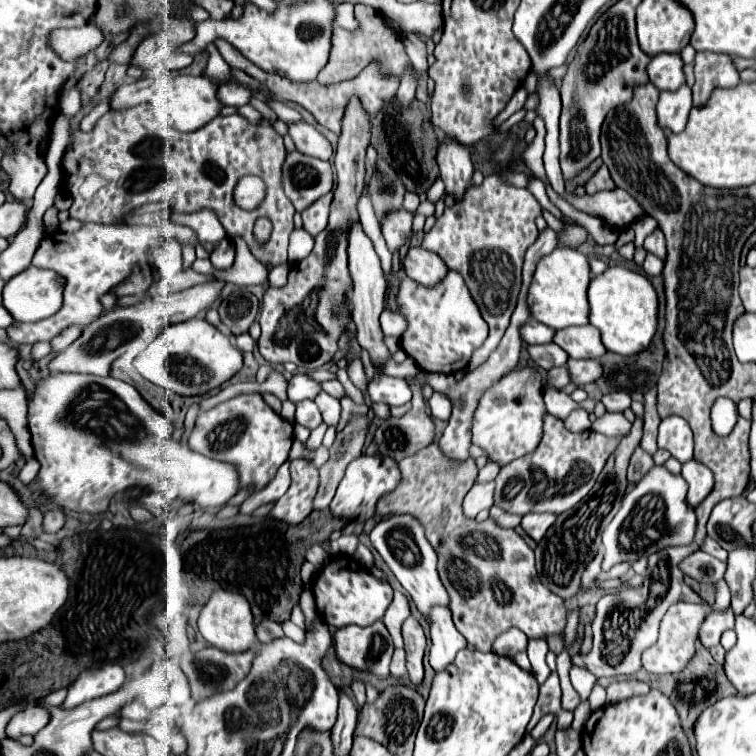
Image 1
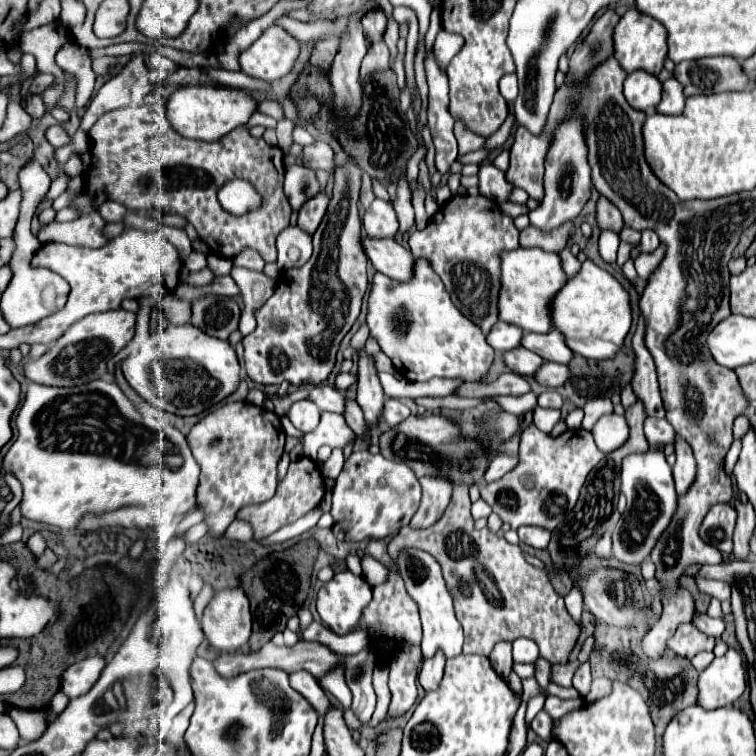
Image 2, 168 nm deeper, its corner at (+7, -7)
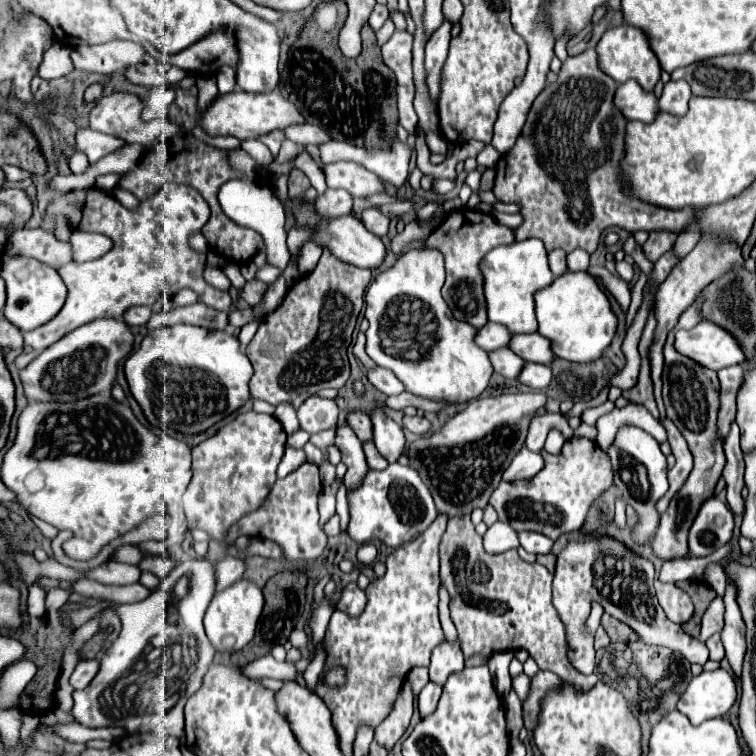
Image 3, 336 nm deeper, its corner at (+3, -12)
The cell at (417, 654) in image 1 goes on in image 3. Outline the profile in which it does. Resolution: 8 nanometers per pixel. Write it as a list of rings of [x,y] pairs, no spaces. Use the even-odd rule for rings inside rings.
[[[404,682],[404,686],[400,688],[392,712],[386,716],[386,720],[376,728],[376,742],[388,750],[392,750],[392,746],[402,738],[402,734],[406,732],[410,718],[412,718],[412,704],[414,704],[414,694],[412,694],[412,686],[410,682]]]

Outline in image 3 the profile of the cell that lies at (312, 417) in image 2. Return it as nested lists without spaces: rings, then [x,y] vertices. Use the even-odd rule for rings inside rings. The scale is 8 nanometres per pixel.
[[[310,396],[298,408],[300,428],[310,432],[310,434],[328,430],[328,428],[336,426],[338,414],[340,414],[340,410],[338,410],[334,400],[326,400],[326,398],[320,398],[320,396]]]

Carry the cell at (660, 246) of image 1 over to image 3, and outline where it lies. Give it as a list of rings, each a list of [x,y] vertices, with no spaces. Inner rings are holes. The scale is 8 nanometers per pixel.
[[[650,232],[646,244],[642,246],[644,256],[648,256],[648,260],[656,262],[662,254],[666,254],[672,248],[674,240],[676,240],[676,234],[672,234],[672,232],[666,232],[664,236],[660,236],[660,232]]]

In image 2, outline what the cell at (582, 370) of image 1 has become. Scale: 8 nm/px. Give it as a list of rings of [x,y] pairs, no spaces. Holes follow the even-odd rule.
[[[544,363],[532,377],[540,385],[556,389],[556,387],[560,387],[560,383],[564,383],[564,379],[568,379],[568,367],[560,365],[560,363]]]

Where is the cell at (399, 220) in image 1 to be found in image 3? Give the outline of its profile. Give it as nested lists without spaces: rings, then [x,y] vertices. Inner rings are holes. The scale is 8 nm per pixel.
[[[368,208],[368,210],[364,210],[364,212],[362,212],[362,222],[364,222],[364,226],[366,226],[372,234],[376,234],[376,236],[380,236],[380,238],[388,234],[390,218],[384,216],[378,208]]]

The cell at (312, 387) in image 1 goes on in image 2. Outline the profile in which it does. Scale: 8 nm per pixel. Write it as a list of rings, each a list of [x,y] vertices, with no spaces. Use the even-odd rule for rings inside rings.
[[[320,385],[310,391],[310,397],[322,411],[332,411],[332,413],[344,413],[346,409],[346,397],[332,385]]]

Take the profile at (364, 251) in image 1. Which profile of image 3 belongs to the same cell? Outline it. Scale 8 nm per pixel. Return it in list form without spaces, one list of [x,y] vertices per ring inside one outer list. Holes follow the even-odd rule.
[[[376,406],[370,412],[370,420],[372,420],[372,428],[374,428],[376,448],[388,462],[396,462],[398,456],[404,454],[404,448],[406,448],[402,426],[398,426],[380,406]]]

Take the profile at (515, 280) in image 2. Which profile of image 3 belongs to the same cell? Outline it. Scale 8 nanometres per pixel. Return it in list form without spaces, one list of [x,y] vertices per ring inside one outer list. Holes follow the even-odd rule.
[[[538,238],[514,242],[510,246],[498,246],[482,260],[484,294],[488,300],[488,320],[504,324],[512,334],[538,332],[534,314],[534,294],[540,288],[552,284],[554,274],[548,266],[548,252]]]

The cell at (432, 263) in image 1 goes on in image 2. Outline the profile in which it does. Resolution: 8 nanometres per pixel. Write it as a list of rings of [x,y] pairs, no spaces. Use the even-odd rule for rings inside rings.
[[[366,235],[362,237],[362,249],[376,271],[398,281],[412,277],[414,257],[394,239],[372,239]]]

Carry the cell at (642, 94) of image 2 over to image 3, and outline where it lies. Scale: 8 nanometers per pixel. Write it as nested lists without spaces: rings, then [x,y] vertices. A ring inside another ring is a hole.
[[[628,80],[618,86],[614,104],[622,110],[628,120],[650,122],[658,116],[658,98],[654,92],[644,92],[638,88],[636,80]]]

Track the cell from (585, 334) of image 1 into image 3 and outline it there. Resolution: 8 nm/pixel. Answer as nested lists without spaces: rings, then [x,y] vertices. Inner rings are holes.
[[[538,332],[512,336],[510,350],[514,350],[526,362],[552,364],[552,360],[556,360],[556,354],[552,352],[552,342],[546,336],[540,336]]]

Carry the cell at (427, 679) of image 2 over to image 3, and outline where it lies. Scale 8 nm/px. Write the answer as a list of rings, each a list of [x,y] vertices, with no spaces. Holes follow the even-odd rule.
[[[428,682],[422,688],[422,692],[418,694],[418,710],[420,710],[420,716],[428,716],[428,714],[434,712],[434,708],[438,704],[438,698],[440,698],[440,692],[442,692],[440,684],[432,684],[432,682]]]

